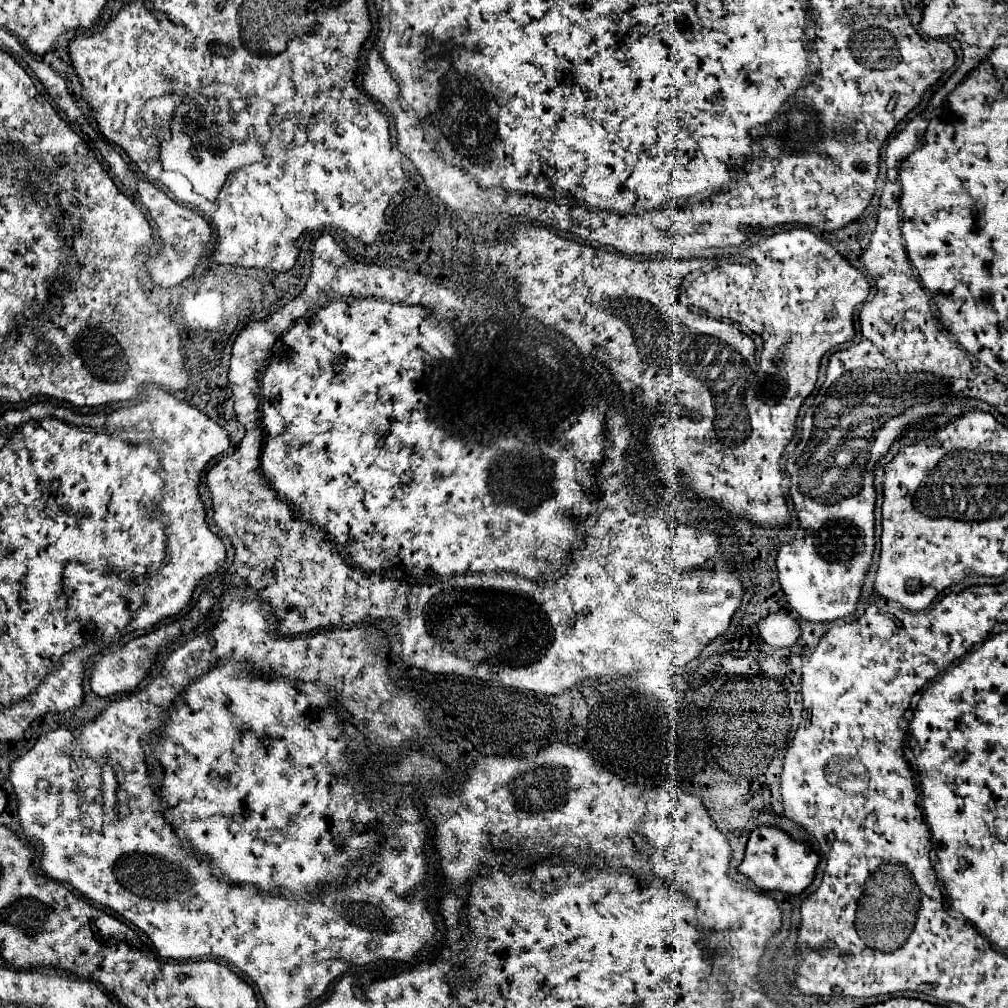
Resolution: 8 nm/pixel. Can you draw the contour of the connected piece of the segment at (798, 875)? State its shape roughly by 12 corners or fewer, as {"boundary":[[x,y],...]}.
{"boundary":[[776,827],[750,833],[738,873],[802,893],[818,855]]}

